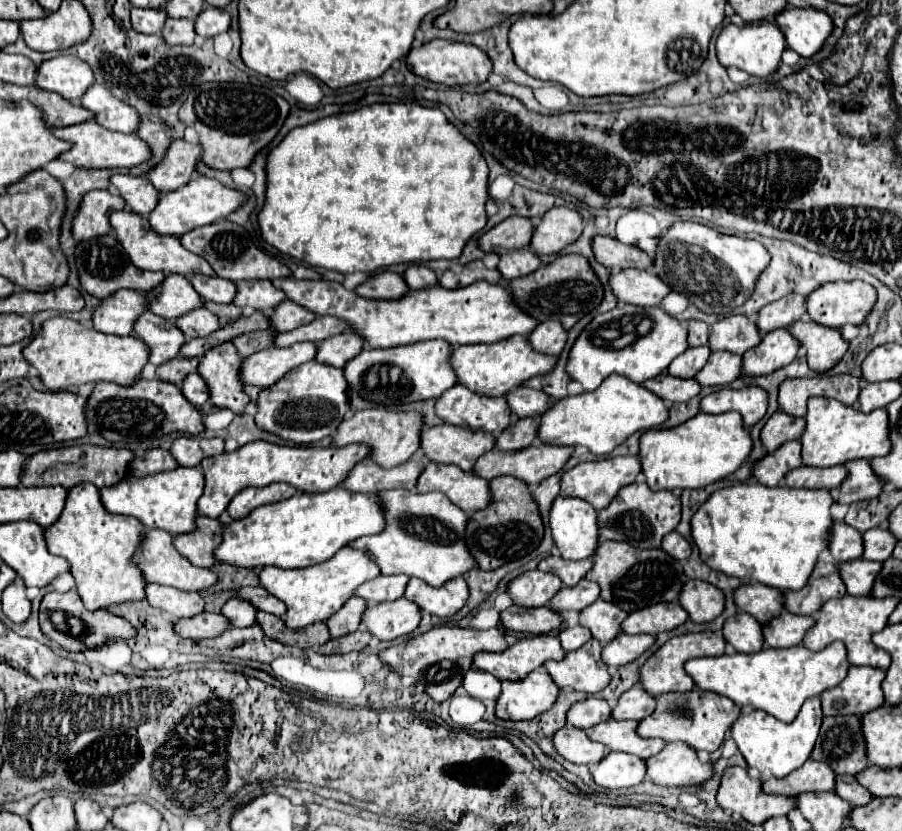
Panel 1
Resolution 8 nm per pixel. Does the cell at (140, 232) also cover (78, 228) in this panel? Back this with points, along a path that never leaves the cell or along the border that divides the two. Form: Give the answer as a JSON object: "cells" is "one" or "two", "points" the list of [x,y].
{"cells":"two","points":[[112,232],[111,224],[109,223],[109,217],[111,216],[111,213],[113,211],[118,211],[126,208]]}

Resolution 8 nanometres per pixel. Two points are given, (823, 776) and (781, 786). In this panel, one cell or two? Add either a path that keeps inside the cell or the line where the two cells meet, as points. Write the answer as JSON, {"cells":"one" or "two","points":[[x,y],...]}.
{"cells":"one","points":[[803,787]]}

